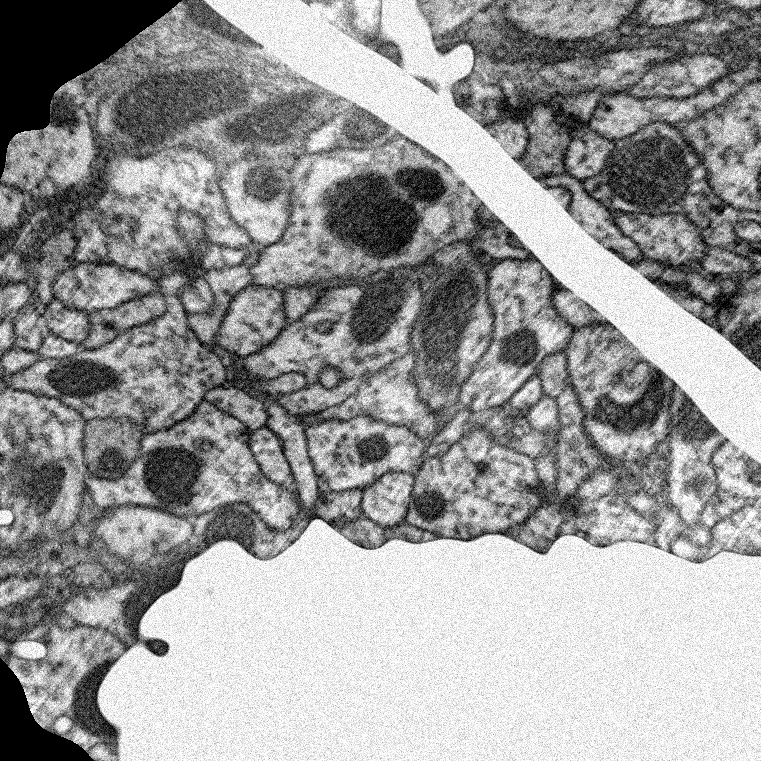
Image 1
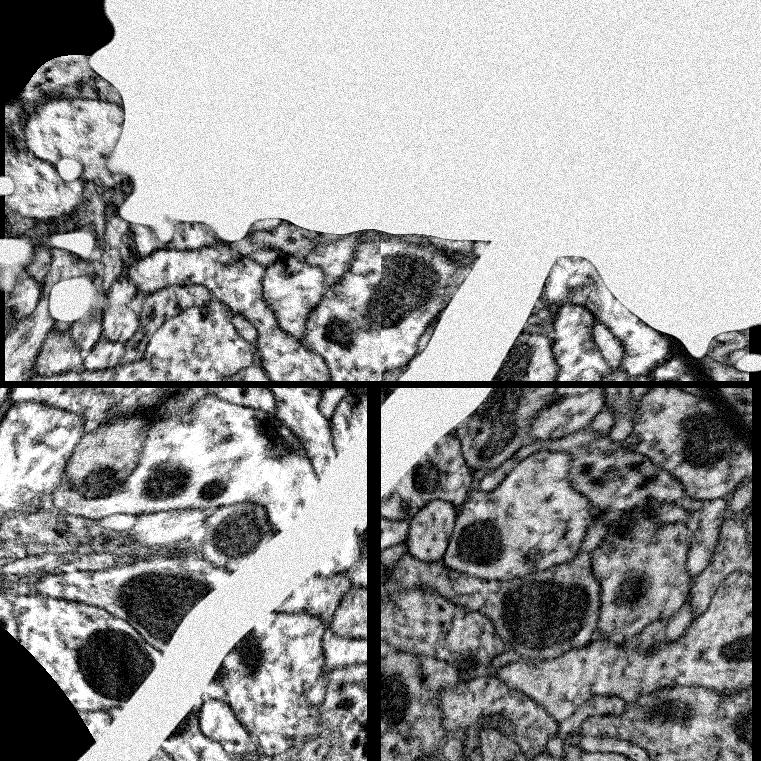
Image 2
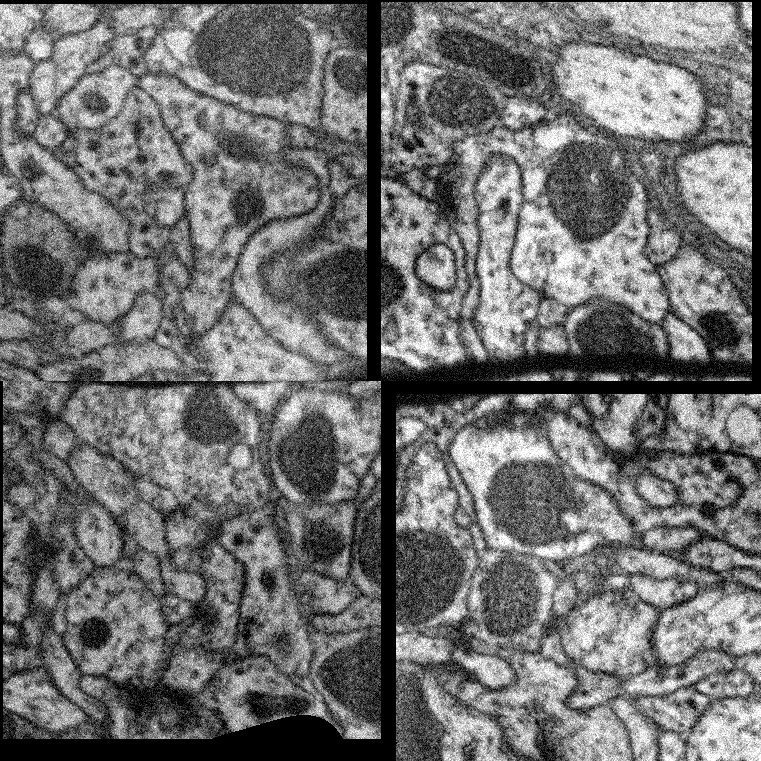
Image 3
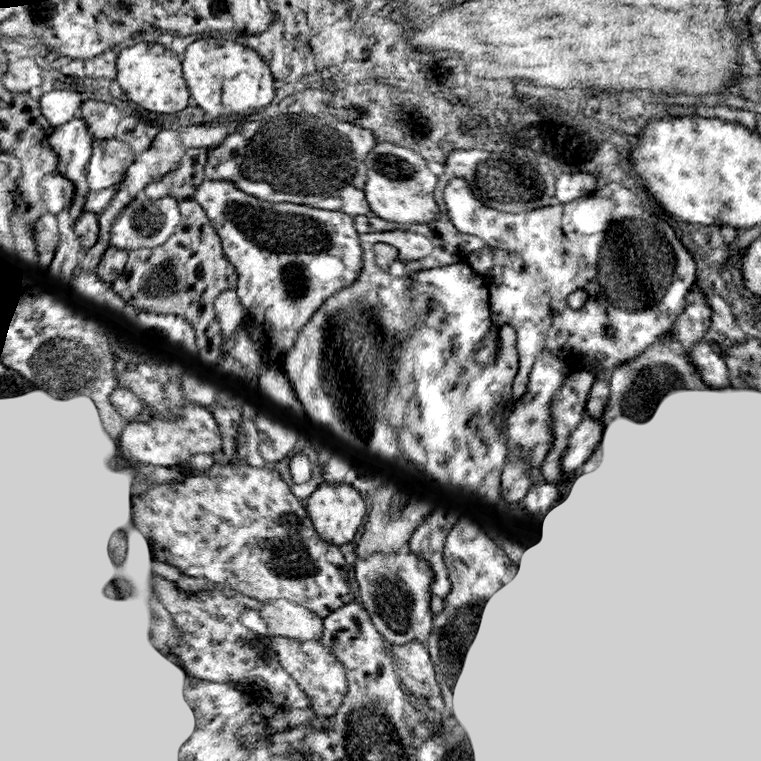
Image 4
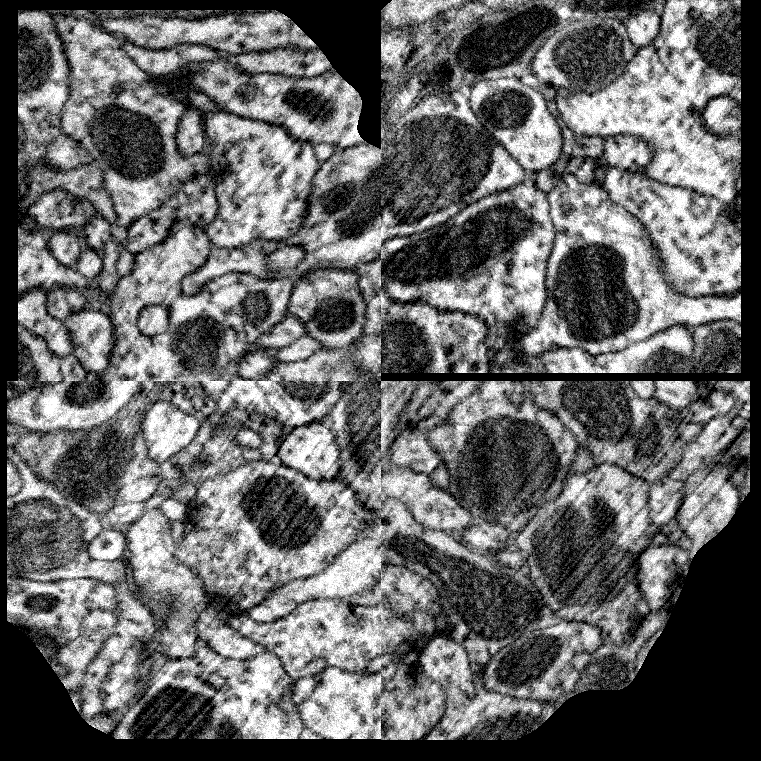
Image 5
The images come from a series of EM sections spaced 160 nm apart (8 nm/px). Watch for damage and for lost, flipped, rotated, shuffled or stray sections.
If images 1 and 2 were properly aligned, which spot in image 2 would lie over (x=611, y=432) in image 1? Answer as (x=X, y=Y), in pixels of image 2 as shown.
(x=695, y=466)

